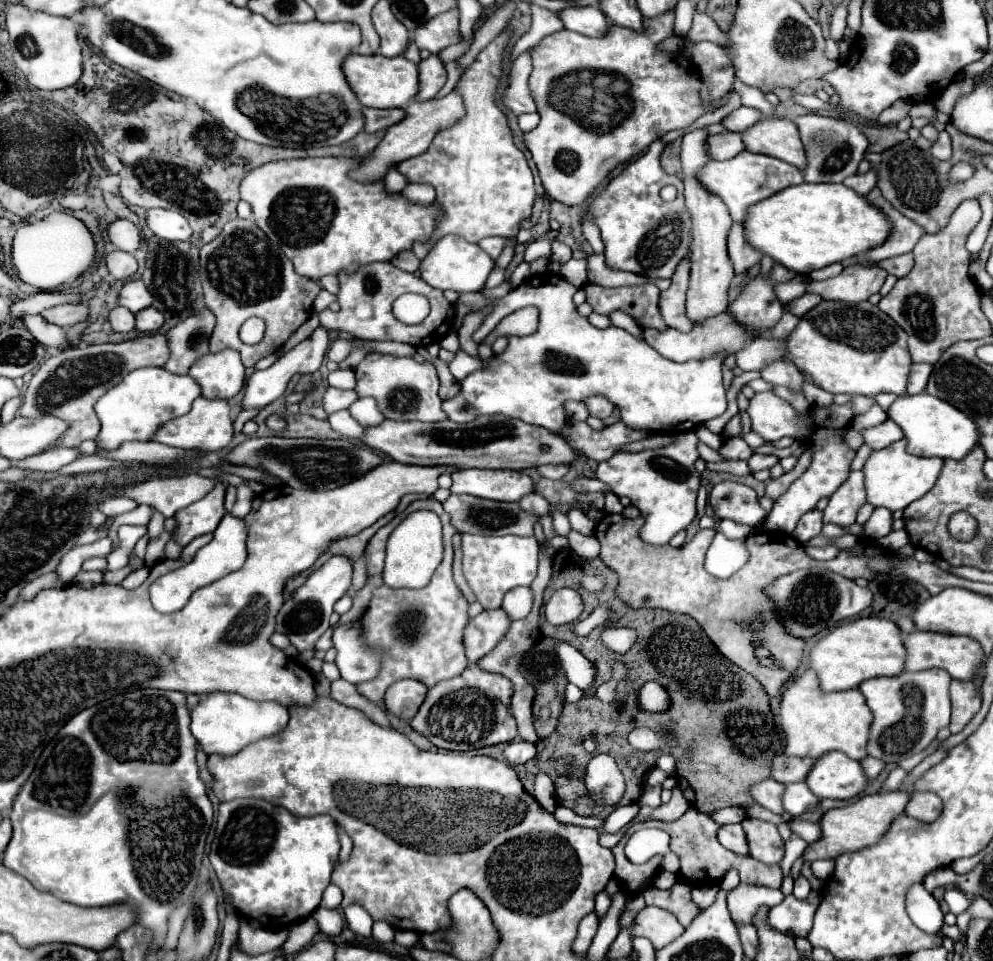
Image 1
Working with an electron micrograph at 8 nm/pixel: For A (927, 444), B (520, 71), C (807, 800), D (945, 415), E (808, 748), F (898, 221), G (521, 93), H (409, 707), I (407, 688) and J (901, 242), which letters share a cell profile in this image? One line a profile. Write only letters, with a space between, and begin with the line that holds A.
A D
B G
C
E
F J
H I

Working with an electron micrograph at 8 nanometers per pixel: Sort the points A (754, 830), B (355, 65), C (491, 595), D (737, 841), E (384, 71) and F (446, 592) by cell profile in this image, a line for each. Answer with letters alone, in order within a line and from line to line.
A
B E
C
D
F

